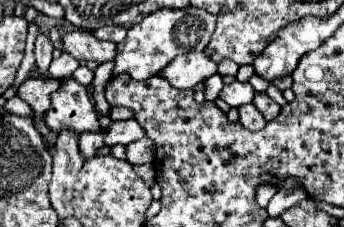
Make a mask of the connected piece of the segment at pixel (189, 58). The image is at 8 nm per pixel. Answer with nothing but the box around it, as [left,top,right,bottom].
[162,52,218,88]

